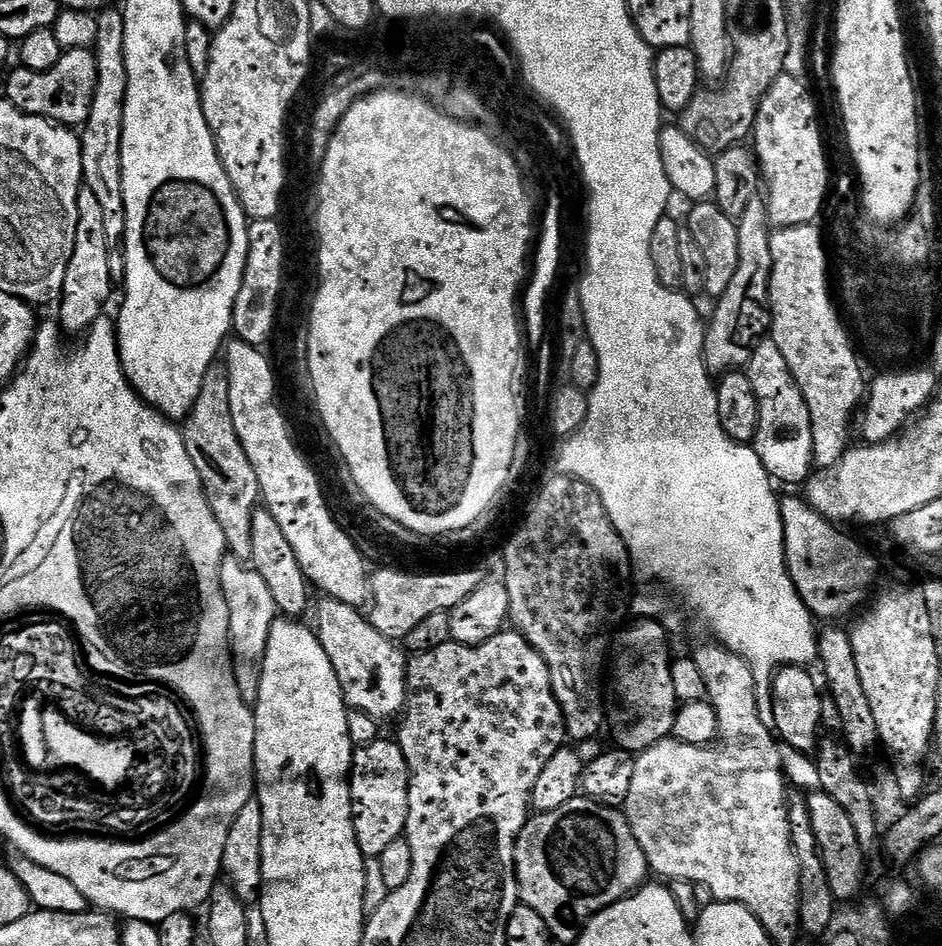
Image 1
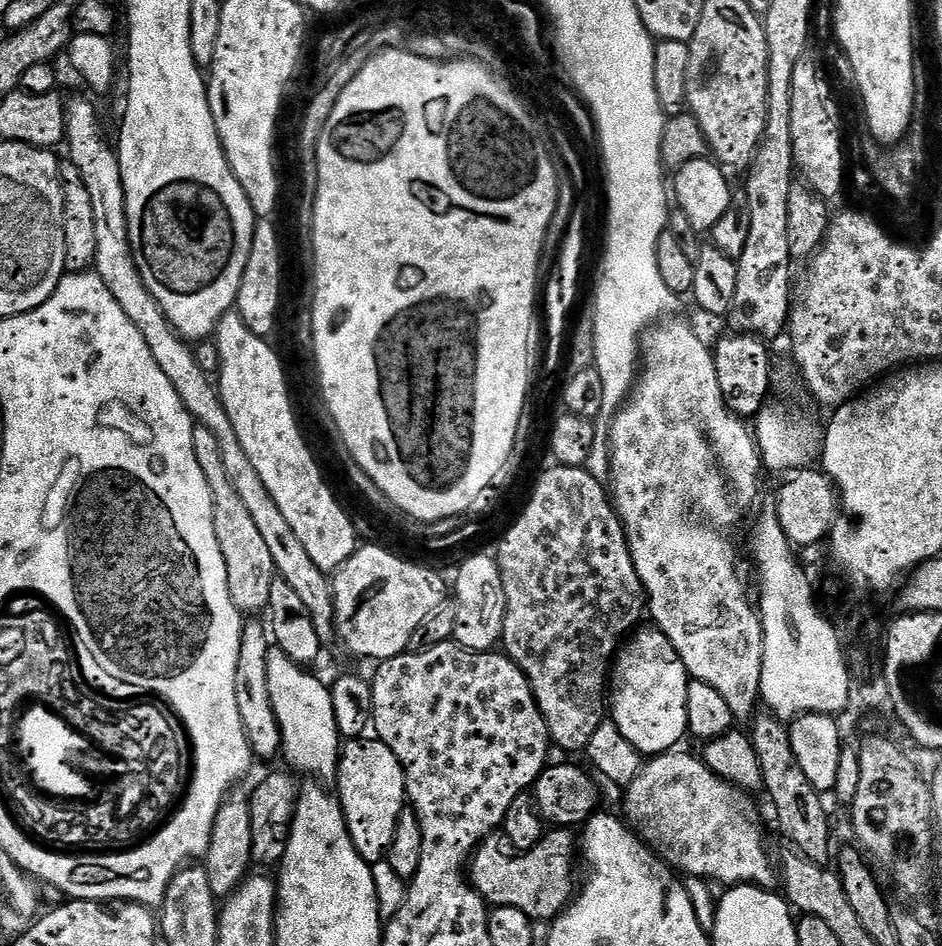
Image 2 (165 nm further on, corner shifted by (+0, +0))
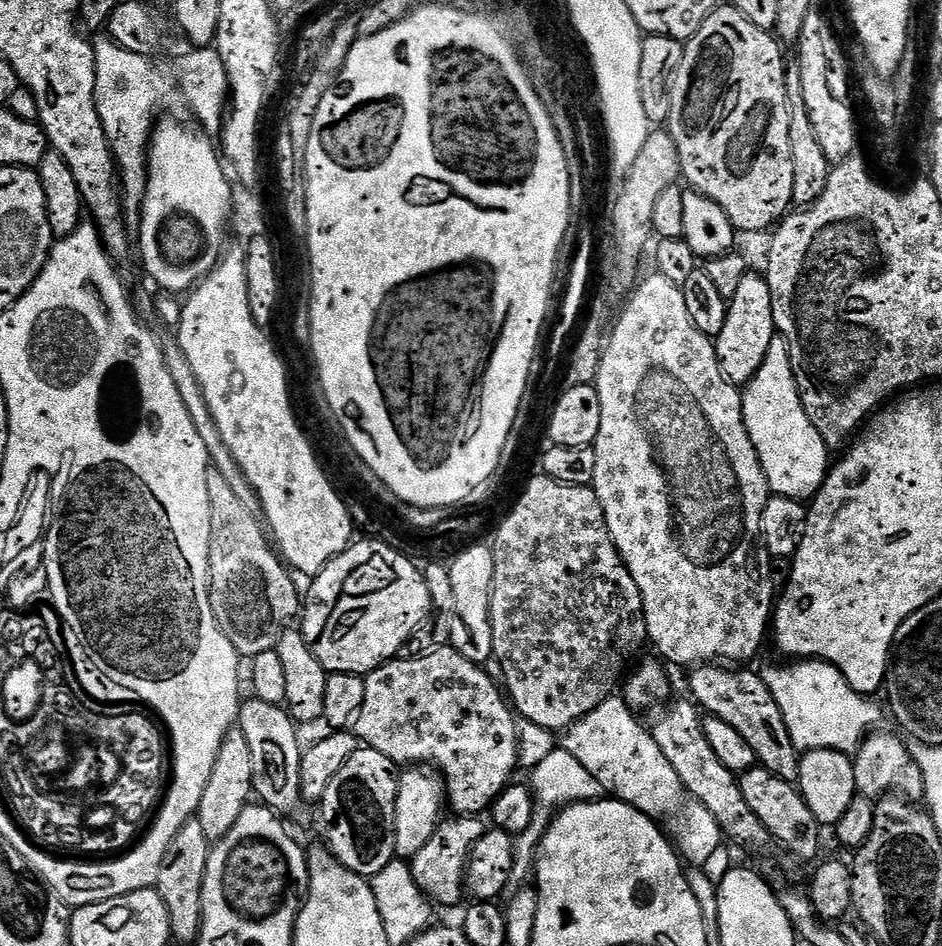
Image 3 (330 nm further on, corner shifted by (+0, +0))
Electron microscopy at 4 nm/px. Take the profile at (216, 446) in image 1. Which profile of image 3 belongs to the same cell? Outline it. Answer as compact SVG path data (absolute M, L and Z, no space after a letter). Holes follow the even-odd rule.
M208 471L206 491L210 493L208 593L214 618L241 657L273 651L282 634L289 631L288 623L302 612L302 596L296 593L293 573L274 551L257 513L236 497L222 474Z

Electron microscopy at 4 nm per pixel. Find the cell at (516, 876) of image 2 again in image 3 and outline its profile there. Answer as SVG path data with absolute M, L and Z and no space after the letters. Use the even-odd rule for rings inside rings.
M459 814L441 819L434 830L434 838L410 861L414 882L418 882L418 890L422 890L433 905L441 904L444 908L452 908L460 899L465 899L466 889L464 877L468 870L468 860L472 856L472 845L482 838L486 831L479 815L461 816Z

